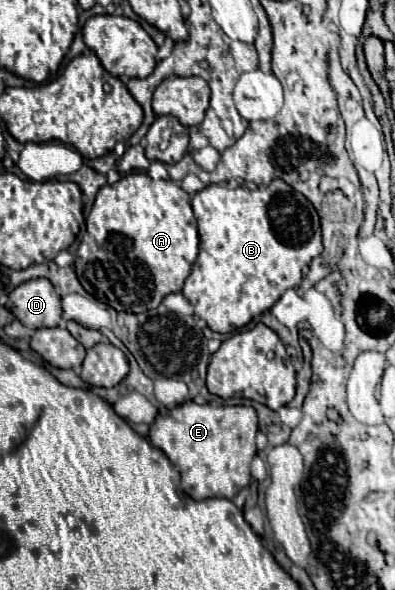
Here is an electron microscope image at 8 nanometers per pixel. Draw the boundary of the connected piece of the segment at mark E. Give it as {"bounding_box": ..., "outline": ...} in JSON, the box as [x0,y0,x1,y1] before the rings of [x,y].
{"bounding_box":[149,401,258,501],"outline":[[[185,401],[173,409],[165,409],[157,415],[155,423],[151,425],[149,439],[153,447],[161,449],[173,467],[181,475],[183,492],[191,495],[195,501],[209,499],[209,497],[235,497],[241,489],[245,489],[251,481],[249,465],[257,453],[255,449],[255,435],[258,433],[257,413],[249,405],[221,405],[213,407],[210,403],[197,404],[195,401]]]}

